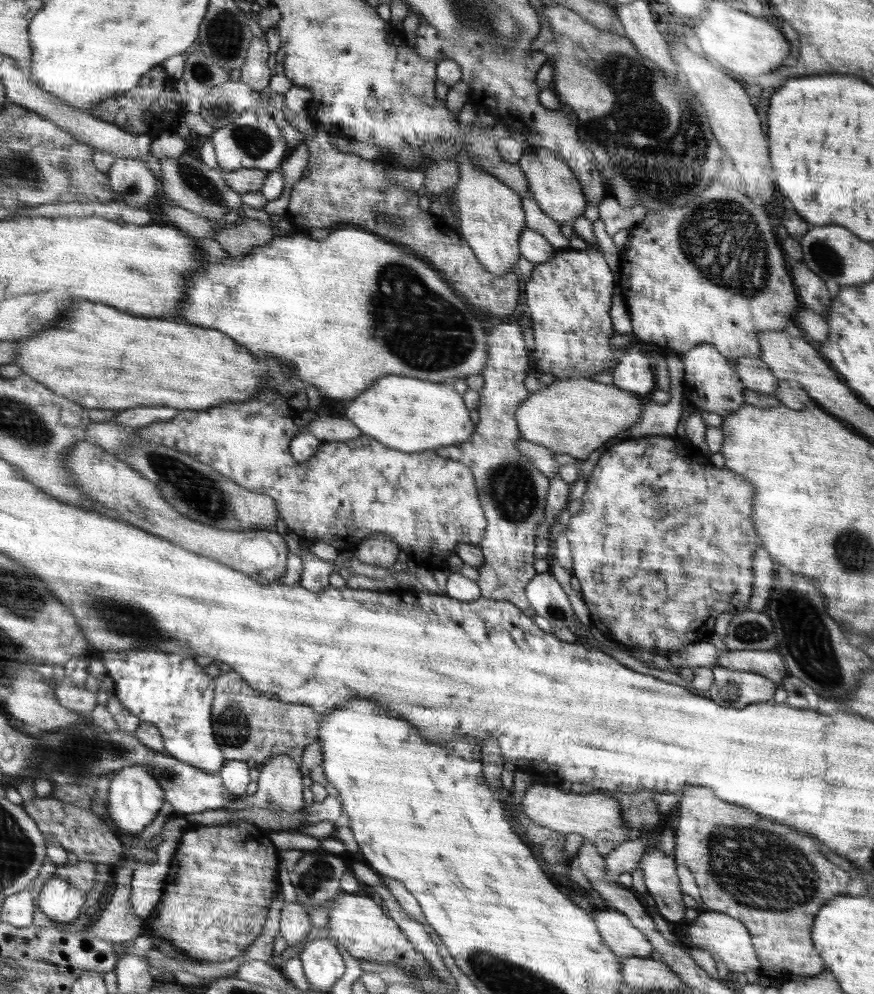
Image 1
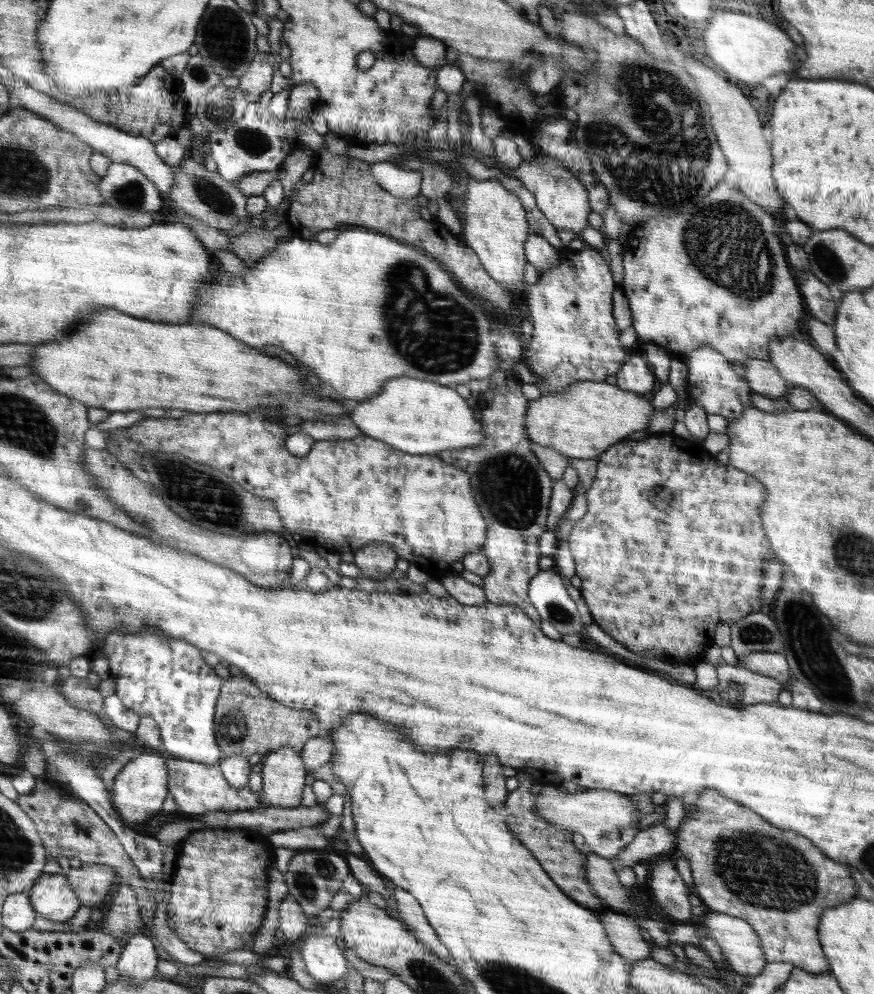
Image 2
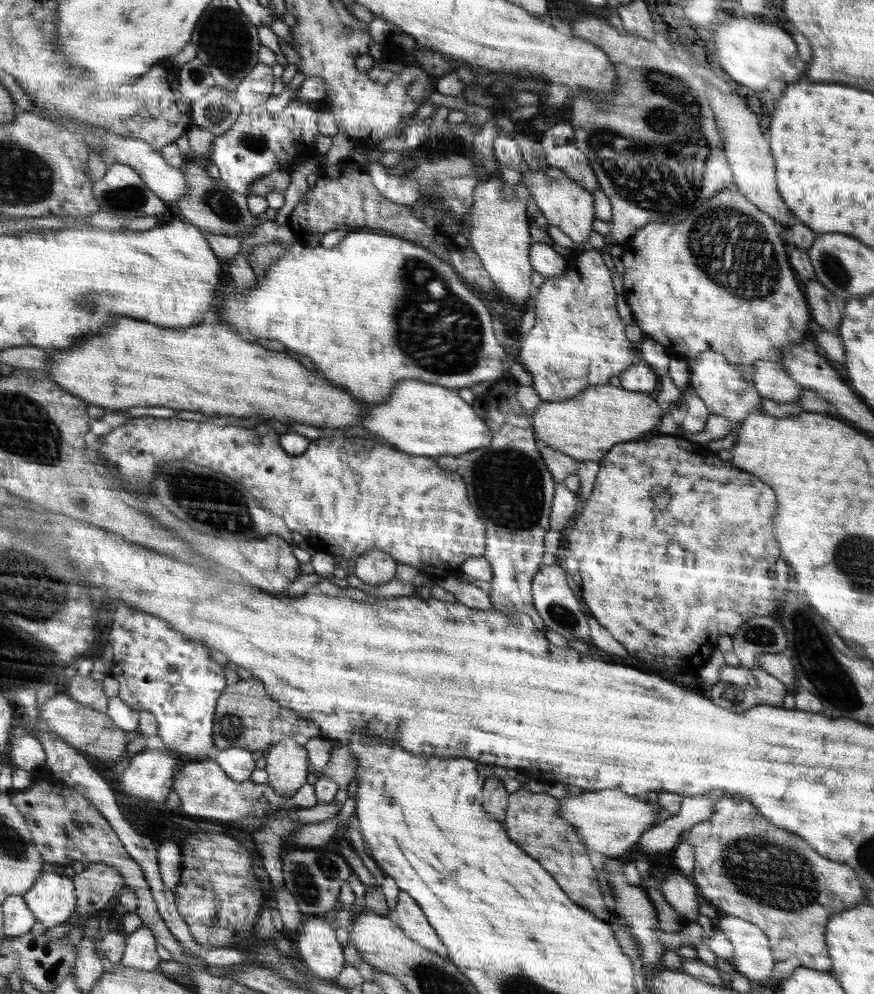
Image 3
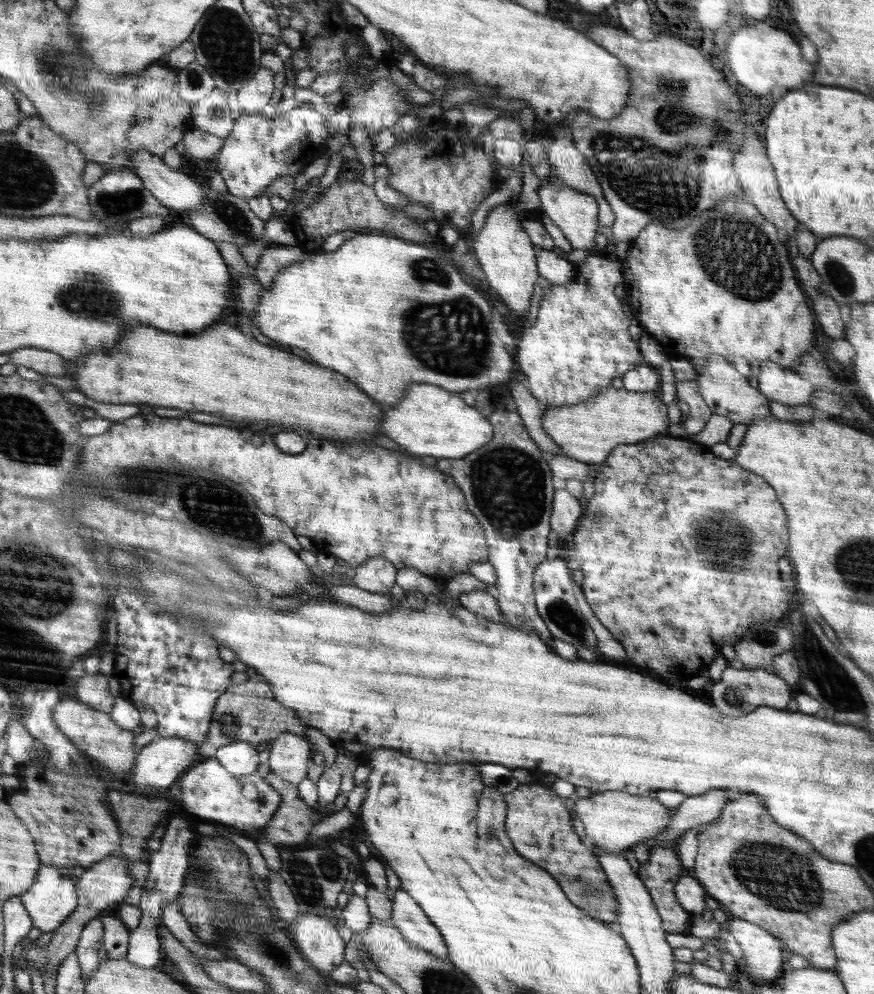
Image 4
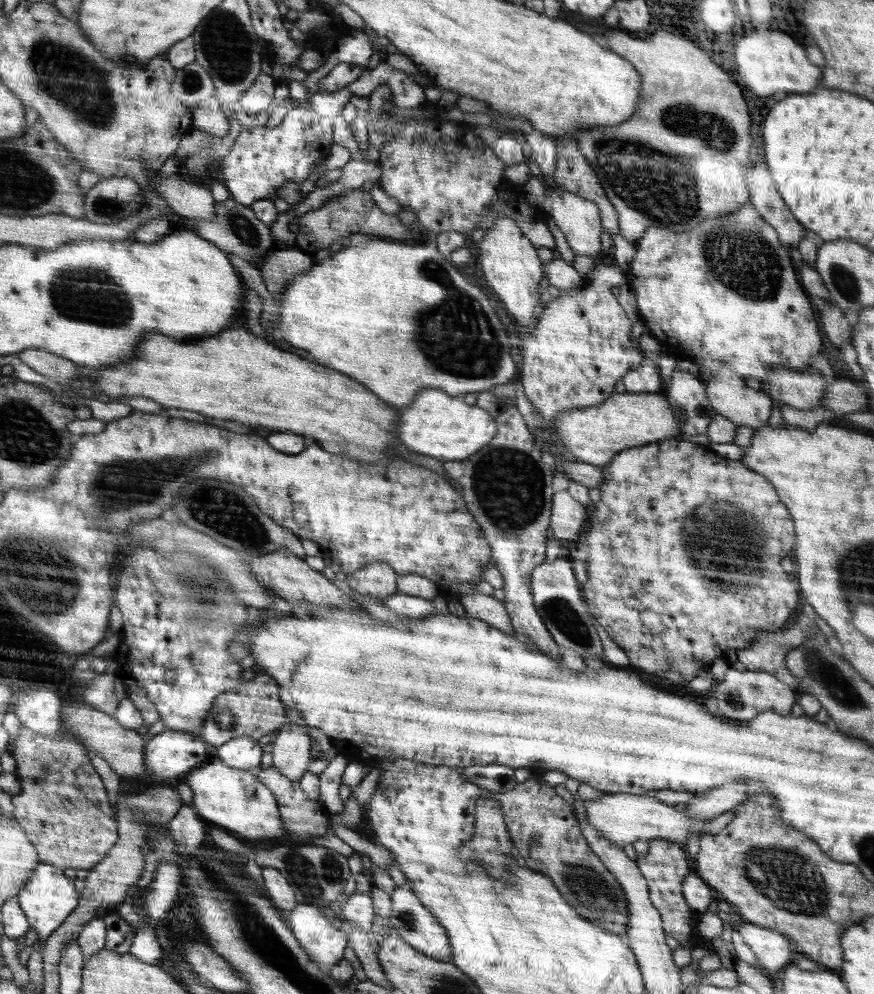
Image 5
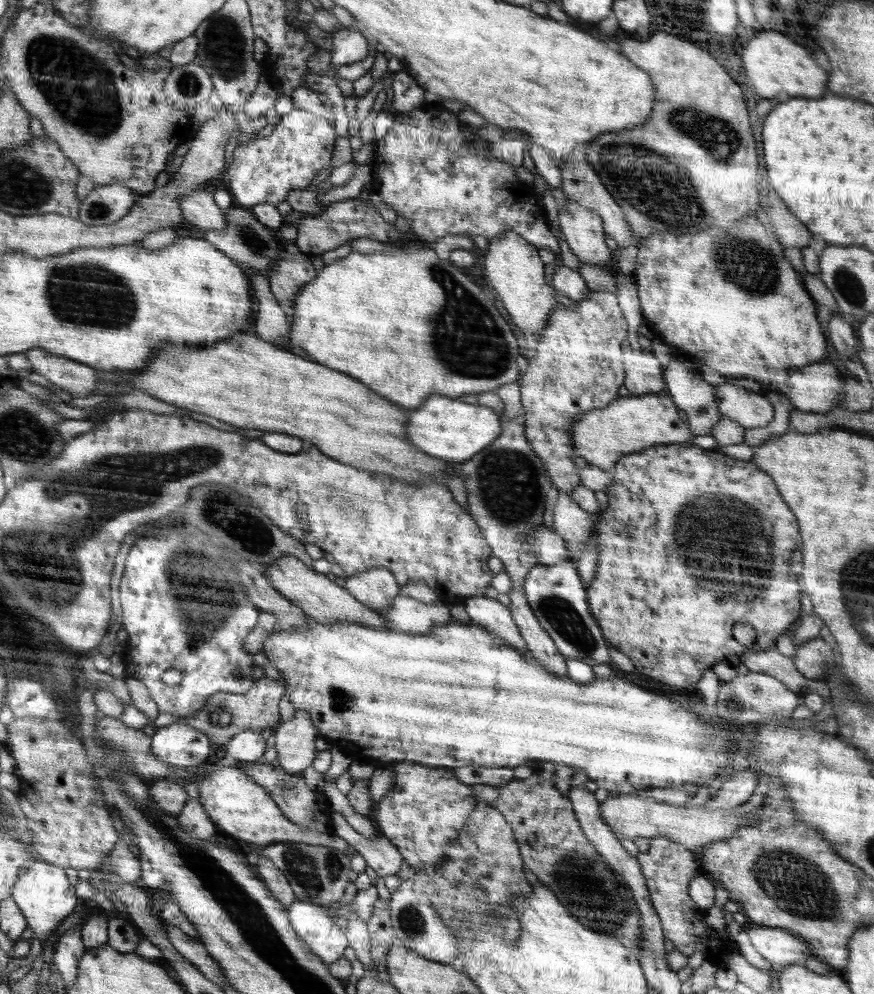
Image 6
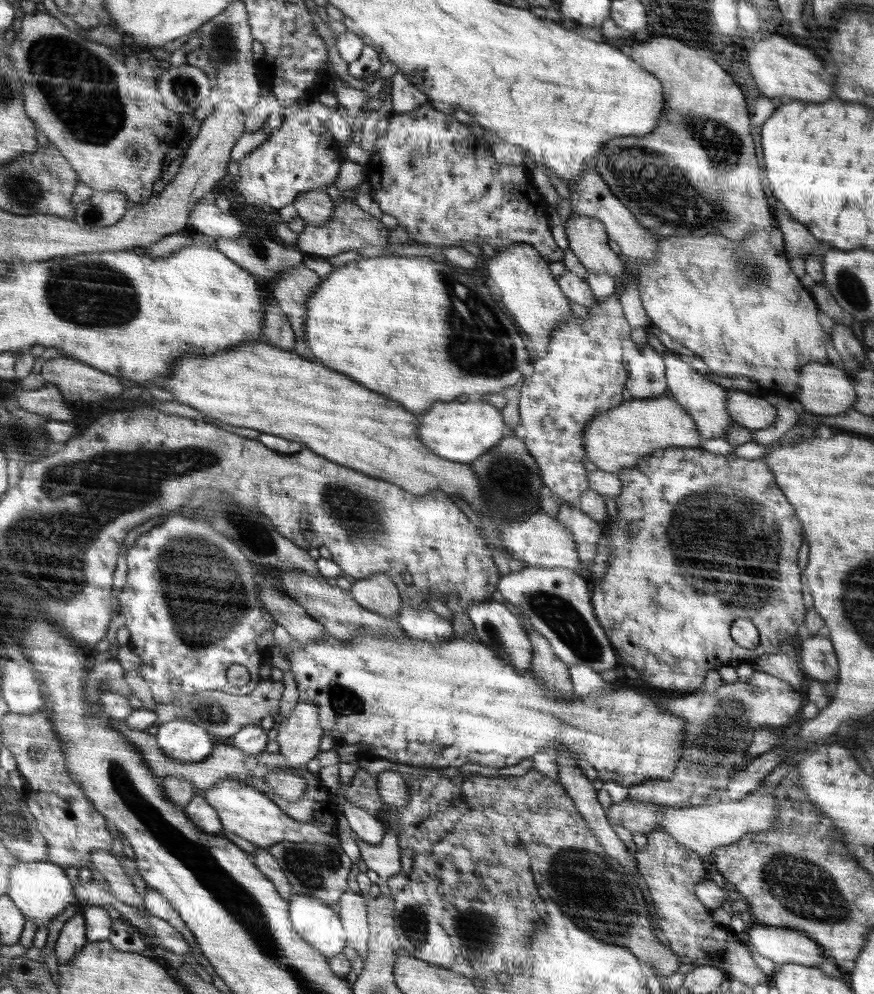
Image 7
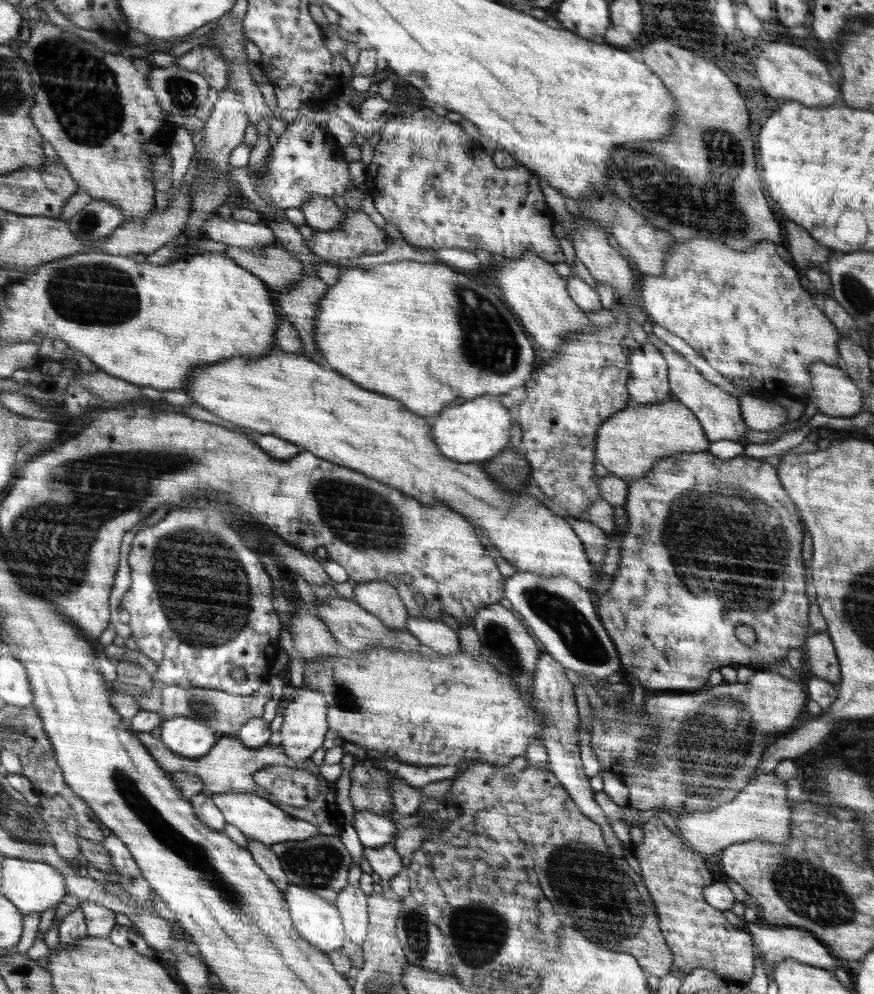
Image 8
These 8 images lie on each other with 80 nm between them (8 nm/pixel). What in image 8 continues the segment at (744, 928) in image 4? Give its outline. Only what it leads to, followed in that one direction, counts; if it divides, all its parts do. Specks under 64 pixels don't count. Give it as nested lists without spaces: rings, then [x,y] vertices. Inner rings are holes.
[[[749,923],[745,927],[762,956],[771,953],[777,957],[778,962],[794,959],[827,971],[835,970],[841,965],[836,956],[806,930],[796,927],[770,928],[755,923]]]

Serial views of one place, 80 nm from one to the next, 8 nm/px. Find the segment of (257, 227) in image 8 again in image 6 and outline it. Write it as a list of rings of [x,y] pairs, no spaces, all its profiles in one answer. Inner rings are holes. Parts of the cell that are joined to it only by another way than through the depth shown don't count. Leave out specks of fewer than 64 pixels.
[[[192,191],[179,199],[183,218],[201,228],[202,231],[222,231],[227,220],[215,204],[213,191]]]

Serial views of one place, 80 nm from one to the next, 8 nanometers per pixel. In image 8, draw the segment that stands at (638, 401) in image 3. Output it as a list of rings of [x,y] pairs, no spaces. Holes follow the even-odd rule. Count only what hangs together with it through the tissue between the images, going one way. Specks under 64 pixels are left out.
[[[674,399],[660,404],[638,404],[623,408],[599,426],[595,441],[595,460],[612,475],[627,480],[648,475],[660,459],[677,452],[706,452],[711,443],[697,416],[684,403]]]

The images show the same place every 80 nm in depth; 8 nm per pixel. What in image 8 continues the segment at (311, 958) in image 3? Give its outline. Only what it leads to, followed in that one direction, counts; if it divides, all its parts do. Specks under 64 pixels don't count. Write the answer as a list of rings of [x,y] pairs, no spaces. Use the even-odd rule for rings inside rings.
[[[289,884],[285,890],[291,920],[300,936],[324,953],[338,951],[344,944],[344,930],[334,903]]]

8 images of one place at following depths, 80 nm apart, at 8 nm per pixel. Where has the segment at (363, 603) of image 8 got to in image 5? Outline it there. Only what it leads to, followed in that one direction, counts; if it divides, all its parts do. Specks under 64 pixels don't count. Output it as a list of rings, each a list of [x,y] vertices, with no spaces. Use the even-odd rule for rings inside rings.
[[[384,562],[369,564],[349,575],[351,587],[362,596],[386,600],[397,593],[398,573]]]

